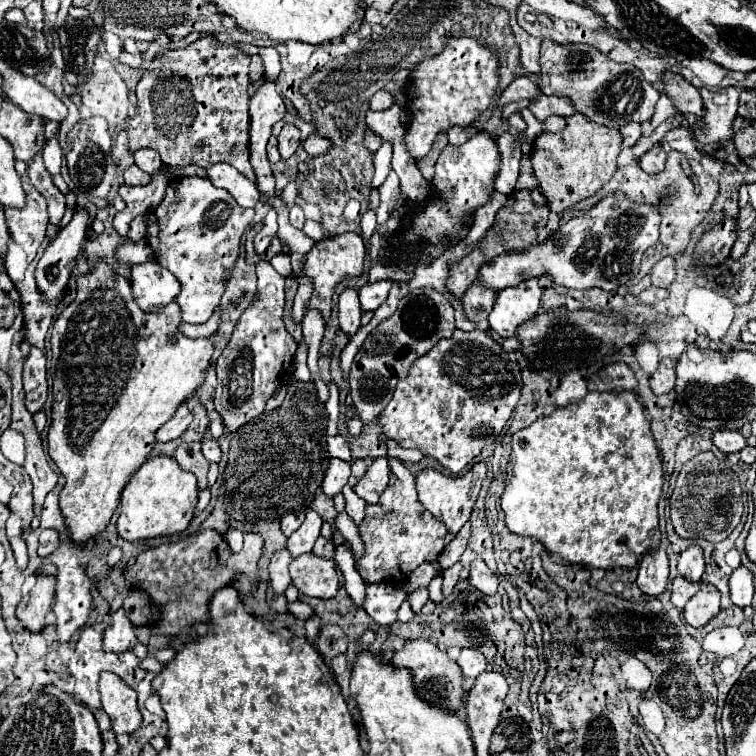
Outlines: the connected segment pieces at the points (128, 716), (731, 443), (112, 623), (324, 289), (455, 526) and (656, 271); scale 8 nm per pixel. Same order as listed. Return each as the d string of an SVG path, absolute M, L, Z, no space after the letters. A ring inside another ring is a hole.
M101 672L99 694L115 734L131 734L141 726L141 712L137 708L135 690L119 676L113 672Z
M719 430L713 434L713 444L723 454L731 454L731 452L741 452L745 448L745 438L737 430Z
M119 608L109 614L109 626L103 632L103 648L107 652L125 652L133 650L137 638L135 638L135 628L125 616L125 612Z
M345 232L341 236L315 242L313 248L305 254L305 260L303 260L303 272L313 284L313 296L307 300L305 306L321 312L323 322L329 322L331 310L333 310L335 288L351 276L361 276L363 264L365 264L365 244L363 244L363 238L357 232Z
M485 462L475 464L467 474L461 474L461 476L447 476L439 470L425 468L417 474L417 498L437 520L441 520L449 528L449 532L457 534L473 512L473 506L475 506L475 500L479 496L485 474L487 474Z
M671 256L667 258L661 258L653 270L651 270L651 282L653 286L661 286L661 288L667 288L671 286L675 280L675 260Z

